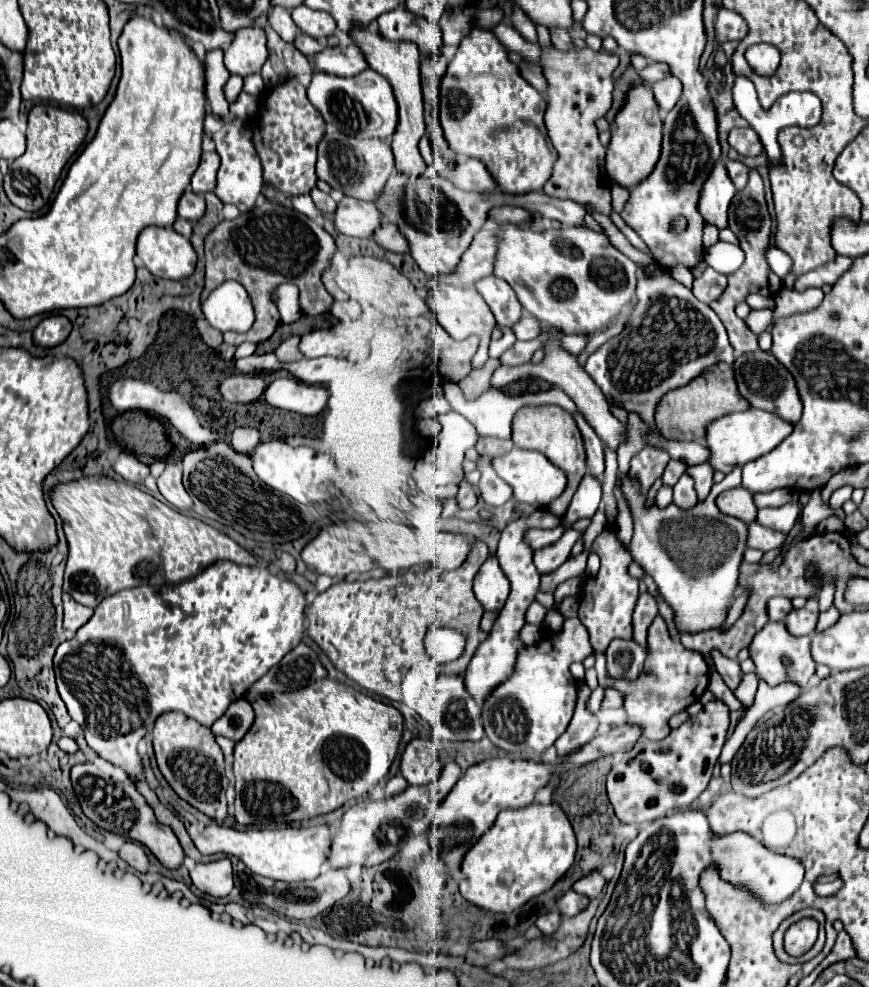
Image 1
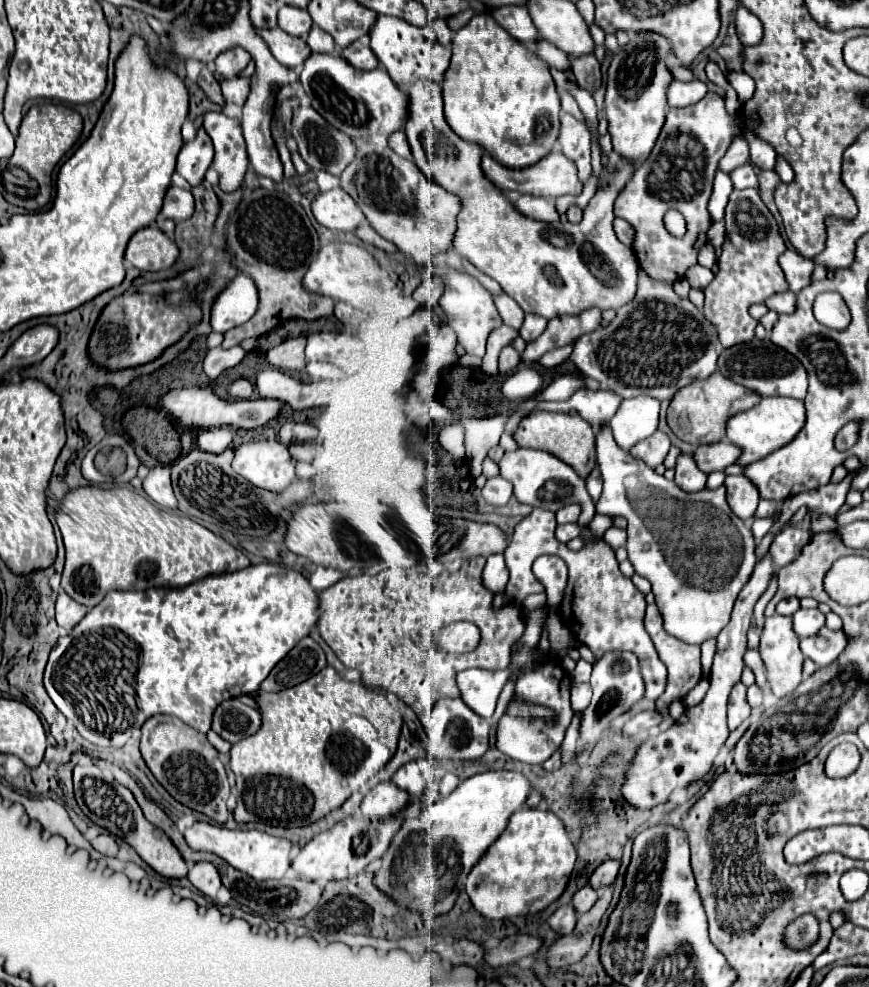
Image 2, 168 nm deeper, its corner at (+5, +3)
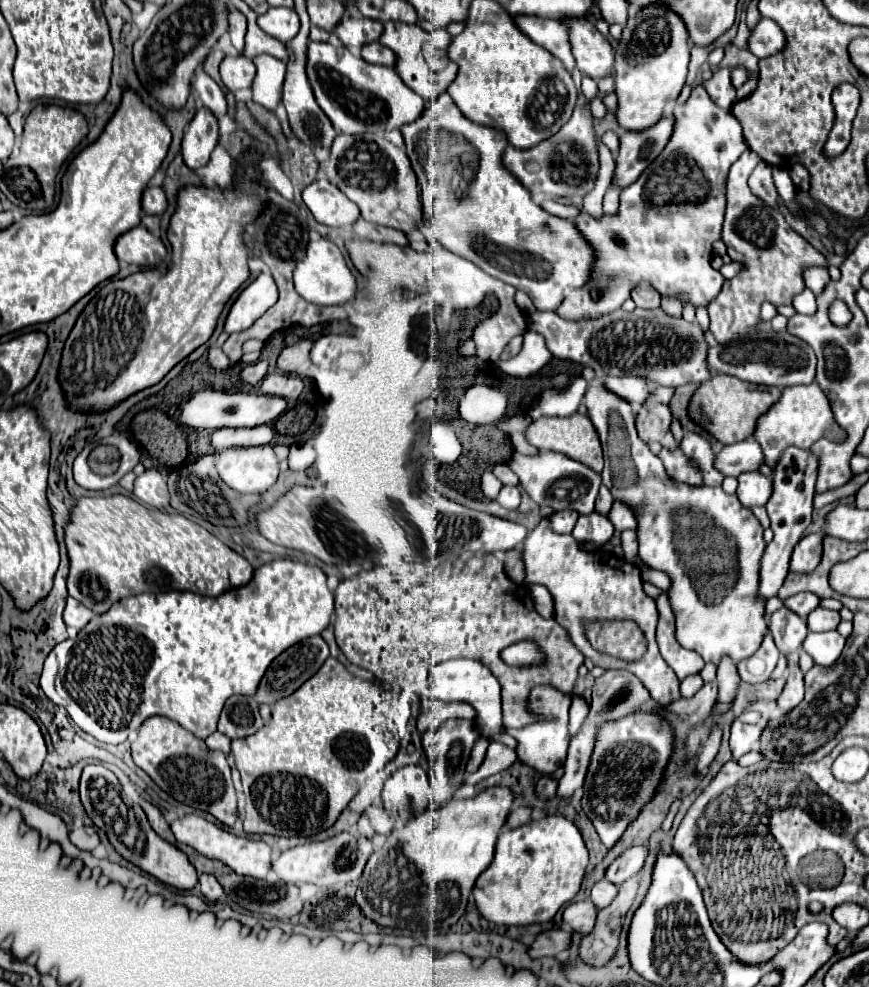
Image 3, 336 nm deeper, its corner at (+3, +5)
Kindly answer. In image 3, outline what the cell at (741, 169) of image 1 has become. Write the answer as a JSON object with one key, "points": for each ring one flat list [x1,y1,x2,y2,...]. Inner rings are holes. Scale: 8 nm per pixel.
{"points":[[760,161,756,165,756,169,752,171,752,175,748,177,748,185,752,189,752,193,760,199,764,199,768,205,774,205,776,199,778,199,778,193,776,193,776,187,774,187,774,181,772,181,772,169,768,163]]}

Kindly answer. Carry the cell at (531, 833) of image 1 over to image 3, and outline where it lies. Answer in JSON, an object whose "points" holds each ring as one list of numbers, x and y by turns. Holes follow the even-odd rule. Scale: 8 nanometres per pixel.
{"points":[[546,815,540,821,532,821,528,825,504,831,496,843,496,853,484,875,476,879,474,899,476,907,484,919,496,925,530,925,550,921,556,911,574,899,580,889,580,881,586,873,588,851,582,841,578,827,562,815]]}

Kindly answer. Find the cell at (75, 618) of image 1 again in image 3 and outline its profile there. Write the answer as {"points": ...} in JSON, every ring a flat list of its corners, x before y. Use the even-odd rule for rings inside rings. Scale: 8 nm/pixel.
{"points":[[68,597,66,601,66,607,64,607,64,613,62,613,62,619,68,627,74,627,74,629,82,629,90,619,94,617,94,613,90,609,86,609,82,603,78,603,76,599]]}

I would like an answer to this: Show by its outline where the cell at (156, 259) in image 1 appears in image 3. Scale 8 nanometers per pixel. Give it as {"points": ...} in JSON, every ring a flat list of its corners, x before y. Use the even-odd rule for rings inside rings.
{"points":[[138,225,134,227,134,231,124,233,116,241,114,251,120,261,140,267,154,267,168,255,162,239,152,235,144,225]]}

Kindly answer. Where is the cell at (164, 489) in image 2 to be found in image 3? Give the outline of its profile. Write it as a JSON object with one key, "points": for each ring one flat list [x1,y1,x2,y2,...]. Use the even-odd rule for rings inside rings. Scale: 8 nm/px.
{"points":[[146,469,134,483,134,495,156,509,166,509,170,505,170,493,164,475,158,469]]}

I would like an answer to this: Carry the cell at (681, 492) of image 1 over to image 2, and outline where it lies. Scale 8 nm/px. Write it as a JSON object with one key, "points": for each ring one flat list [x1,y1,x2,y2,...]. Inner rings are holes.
{"points":[[680,453,676,461,676,483,684,491,702,491,706,489,706,479,708,475,702,473,690,453]]}

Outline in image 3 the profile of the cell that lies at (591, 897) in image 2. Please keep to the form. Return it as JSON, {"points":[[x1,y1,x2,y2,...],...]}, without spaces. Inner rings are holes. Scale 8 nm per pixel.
{"points":[[600,879,598,883,594,883,590,897,592,897,592,903,596,905,596,909,606,907,606,905,614,899,616,891,618,891,618,887,616,887,616,885,612,885,612,883,608,883,606,879]]}

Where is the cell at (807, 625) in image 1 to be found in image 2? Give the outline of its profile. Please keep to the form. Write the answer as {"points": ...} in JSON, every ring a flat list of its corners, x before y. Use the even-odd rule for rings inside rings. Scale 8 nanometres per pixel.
{"points":[[798,609,792,619,794,619,794,631,798,633,798,637,814,635,826,623,826,617,820,609]]}

